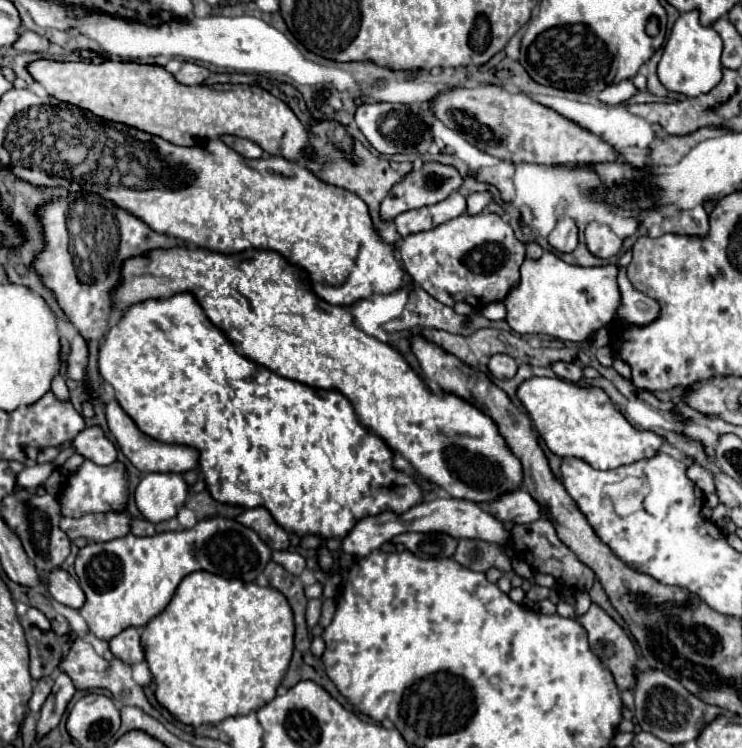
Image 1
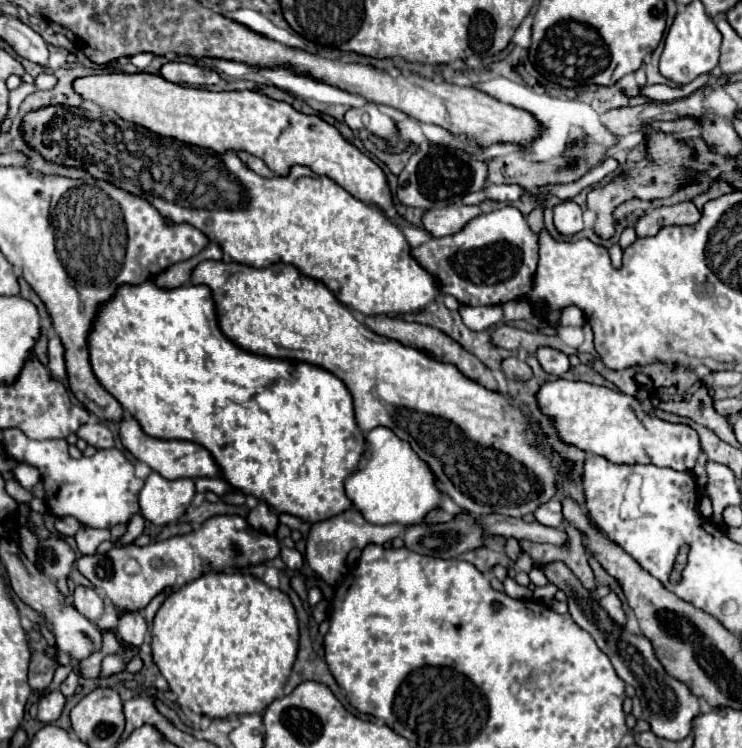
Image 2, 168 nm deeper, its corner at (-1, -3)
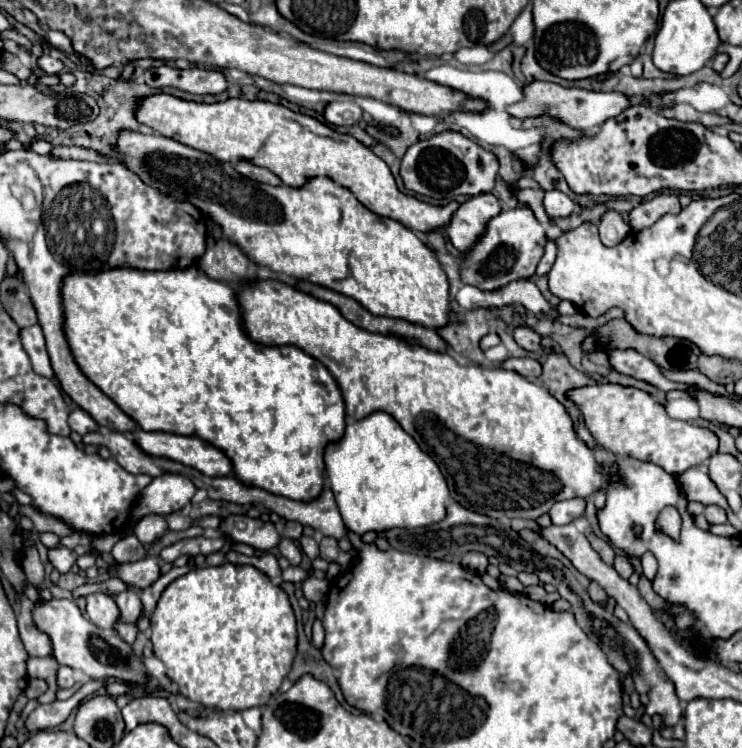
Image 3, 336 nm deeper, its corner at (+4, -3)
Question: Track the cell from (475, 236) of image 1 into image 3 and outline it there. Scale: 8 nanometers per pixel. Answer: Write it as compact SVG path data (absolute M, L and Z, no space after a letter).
M514 208L514 210L502 210L498 216L494 216L488 224L484 234L478 236L474 246L466 252L462 252L458 266L460 266L460 282L476 286L480 290L500 290L506 284L522 278L532 278L534 270L538 266L538 260L544 254L548 238L544 234L544 228L536 222L532 210L528 208Z

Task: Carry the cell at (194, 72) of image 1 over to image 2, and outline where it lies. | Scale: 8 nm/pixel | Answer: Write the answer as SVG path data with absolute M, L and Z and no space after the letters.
M167 62L159 70L159 76L175 84L195 86L195 88L213 86L221 80L221 76L213 68L205 68L205 66L191 64L191 62Z

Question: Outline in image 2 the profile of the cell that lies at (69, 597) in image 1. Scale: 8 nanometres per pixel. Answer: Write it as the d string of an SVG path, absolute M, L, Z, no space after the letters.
M77 586L75 588L75 594L73 594L73 604L75 608L85 616L89 618L91 622L97 620L103 610L105 610L105 602L103 598L97 594L95 588L85 588L85 586Z

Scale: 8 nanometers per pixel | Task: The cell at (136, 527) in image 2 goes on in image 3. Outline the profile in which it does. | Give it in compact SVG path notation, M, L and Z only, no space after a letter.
M144 516L142 520L138 520L138 524L134 528L134 536L142 544L152 544L154 540L158 540L166 532L166 528L168 526L162 516Z

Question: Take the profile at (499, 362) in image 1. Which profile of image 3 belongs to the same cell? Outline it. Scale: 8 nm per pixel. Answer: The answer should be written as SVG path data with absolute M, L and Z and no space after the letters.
M506 358L502 362L502 368L504 370L514 370L528 380L536 380L542 374L542 368L534 358Z

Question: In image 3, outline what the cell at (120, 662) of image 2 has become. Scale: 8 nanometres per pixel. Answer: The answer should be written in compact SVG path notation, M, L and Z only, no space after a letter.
M90 680L88 684L84 684L72 698L68 700L54 700L50 704L38 704L36 710L28 716L26 720L26 728L30 732L36 732L36 730L46 730L46 728L54 728L58 724L62 724L70 712L84 700L88 698L90 694L94 694L100 686L104 686L106 680Z

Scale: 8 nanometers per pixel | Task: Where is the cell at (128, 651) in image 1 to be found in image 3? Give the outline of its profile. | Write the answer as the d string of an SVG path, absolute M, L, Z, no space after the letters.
M134 590L120 592L116 596L116 606L120 608L120 620L124 624L134 624L142 612L142 602Z

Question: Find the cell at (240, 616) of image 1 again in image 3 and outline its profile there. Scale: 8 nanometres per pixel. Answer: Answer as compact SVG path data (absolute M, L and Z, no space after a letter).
M222 564L222 566L204 566L204 568L194 568L188 574L176 578L160 596L152 618L150 618L150 640L154 646L154 654L156 658L160 658L166 666L166 676L178 684L178 692L182 696L186 696L192 702L198 702L204 708L216 708L216 710L246 710L246 708L254 708L254 706L264 706L270 696L280 688L282 680L286 678L286 674L290 672L294 654L296 654L296 618L292 612L292 606L288 602L288 596L282 588L278 588L276 594L274 584L270 584L268 576L262 574L260 570L256 570L254 566L234 566L234 564Z

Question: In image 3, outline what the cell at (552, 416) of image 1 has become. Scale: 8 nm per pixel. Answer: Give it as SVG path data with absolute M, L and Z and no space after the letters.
M592 384L568 390L566 398L580 408L586 428L590 430L596 444L600 444L604 450L642 462L652 462L672 476L680 476L688 468L702 464L718 450L718 438L710 430L670 418L664 406L654 402L650 394L638 388Z

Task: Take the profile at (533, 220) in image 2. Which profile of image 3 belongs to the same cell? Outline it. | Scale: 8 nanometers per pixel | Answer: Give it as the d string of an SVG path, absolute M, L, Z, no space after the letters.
M530 188L528 190L516 190L516 198L518 198L518 202L522 202L524 206L528 206L534 212L534 216L540 224L550 222L548 214L544 212L544 206L542 206L542 198L544 198L542 188L538 188L538 190L530 190Z

